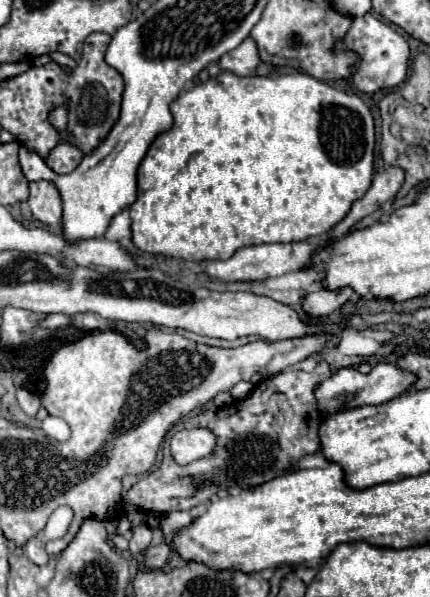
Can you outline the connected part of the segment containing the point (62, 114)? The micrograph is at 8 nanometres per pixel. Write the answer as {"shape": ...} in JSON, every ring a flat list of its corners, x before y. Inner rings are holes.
{"shape":[[60,104,56,108,52,108,48,112,48,122,60,132,60,134,66,134,66,126,68,126,68,106,66,104]]}

